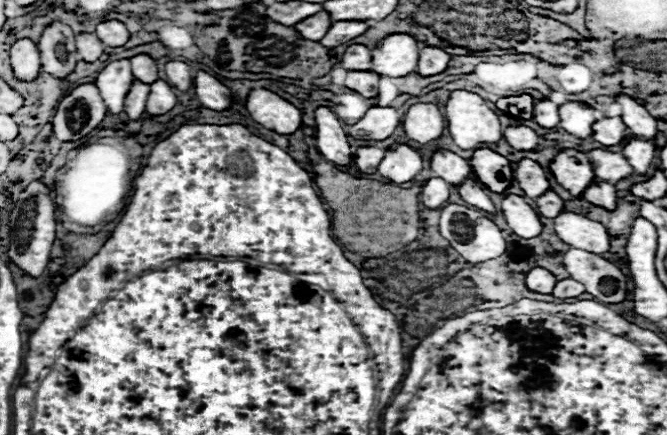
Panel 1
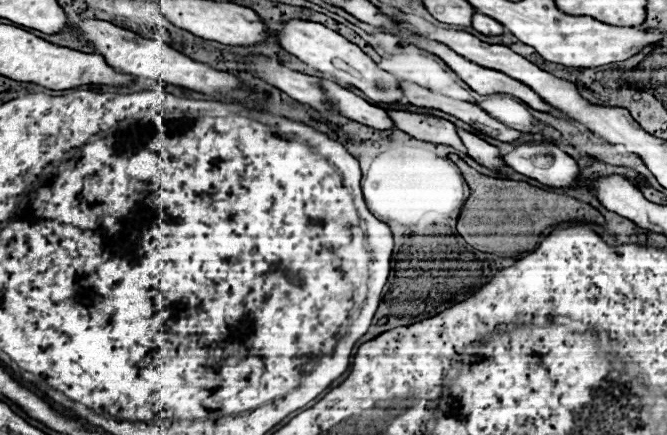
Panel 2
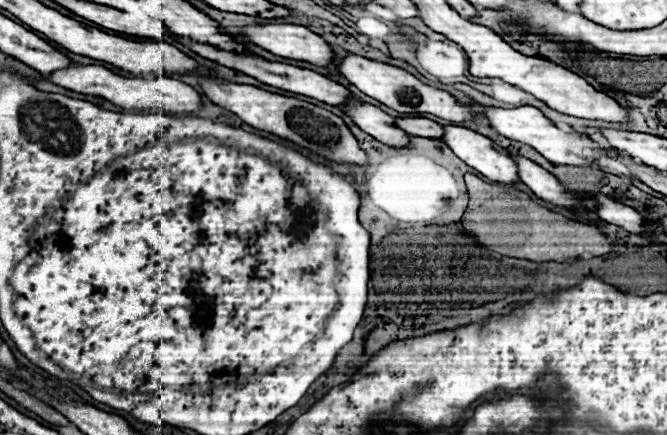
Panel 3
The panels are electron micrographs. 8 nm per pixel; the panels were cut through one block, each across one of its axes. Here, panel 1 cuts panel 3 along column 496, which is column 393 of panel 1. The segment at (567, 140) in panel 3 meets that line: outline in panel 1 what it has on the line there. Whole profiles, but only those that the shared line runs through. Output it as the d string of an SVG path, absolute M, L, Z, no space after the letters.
M372 106L354 126L348 126L348 134L356 140L386 140L400 124L402 116L396 108Z

